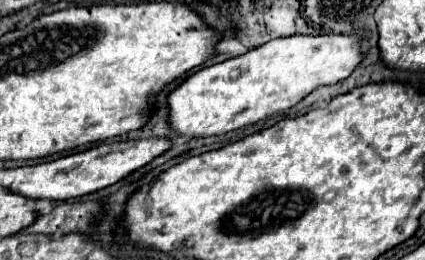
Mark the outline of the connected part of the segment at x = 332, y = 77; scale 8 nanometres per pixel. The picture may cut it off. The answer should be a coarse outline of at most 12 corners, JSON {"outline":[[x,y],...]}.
{"outline":[[290,35],[204,67],[166,97],[208,137],[294,107],[360,63],[352,35]]}

